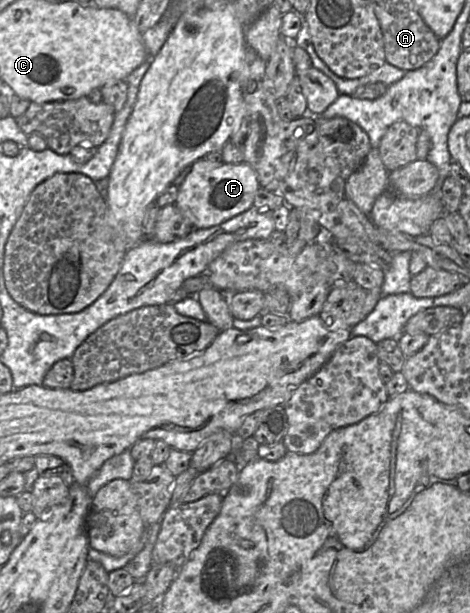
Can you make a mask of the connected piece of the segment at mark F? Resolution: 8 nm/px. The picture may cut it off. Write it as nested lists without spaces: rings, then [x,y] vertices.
[[[198,159],[178,188],[175,206],[194,229],[205,229],[221,224],[246,211],[253,204],[259,183],[255,170],[245,162],[238,164],[212,163]]]

